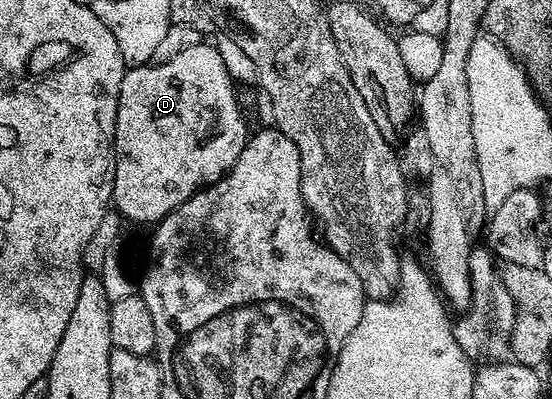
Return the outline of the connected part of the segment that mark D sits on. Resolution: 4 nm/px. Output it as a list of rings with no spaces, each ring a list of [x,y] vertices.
[[[211,44],[189,48],[168,62],[132,66],[124,73],[115,121],[113,206],[128,223],[160,222],[203,187],[212,186],[231,171],[249,137],[235,89],[236,83],[225,68],[225,60],[221,60]]]

